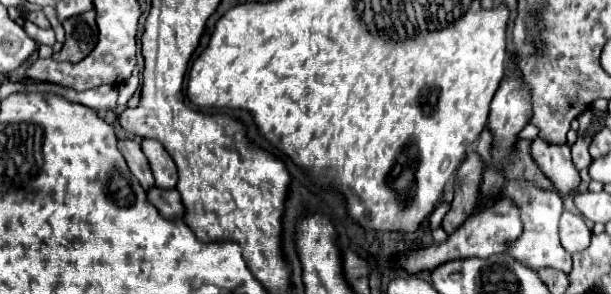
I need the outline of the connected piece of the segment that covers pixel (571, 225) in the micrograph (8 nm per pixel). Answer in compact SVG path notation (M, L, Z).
M564 210L558 230L560 230L560 242L562 242L566 252L574 254L574 252L580 252L580 250L588 248L590 228L588 228L588 224L584 222L582 216Z

